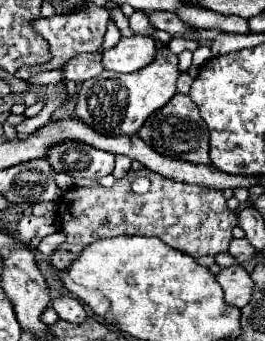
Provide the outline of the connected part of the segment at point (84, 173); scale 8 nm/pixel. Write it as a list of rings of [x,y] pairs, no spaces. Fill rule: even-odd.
[[[57,143],[47,151],[45,159],[57,173],[71,175],[73,179],[87,177],[87,179],[101,179],[113,171],[113,155],[99,151],[87,143]]]

